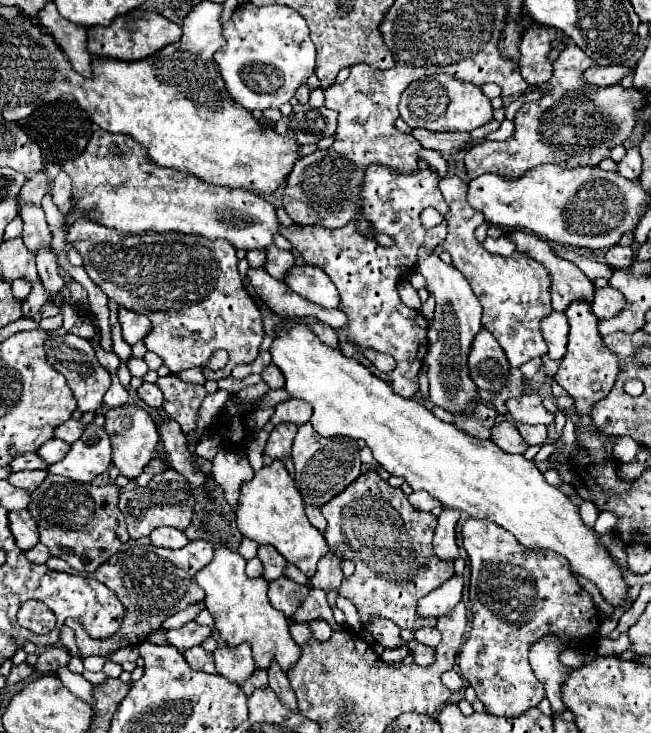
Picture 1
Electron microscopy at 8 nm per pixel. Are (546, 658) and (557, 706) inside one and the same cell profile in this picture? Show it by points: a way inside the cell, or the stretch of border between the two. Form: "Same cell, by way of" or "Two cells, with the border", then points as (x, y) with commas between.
Same cell, by way of (551, 682)

